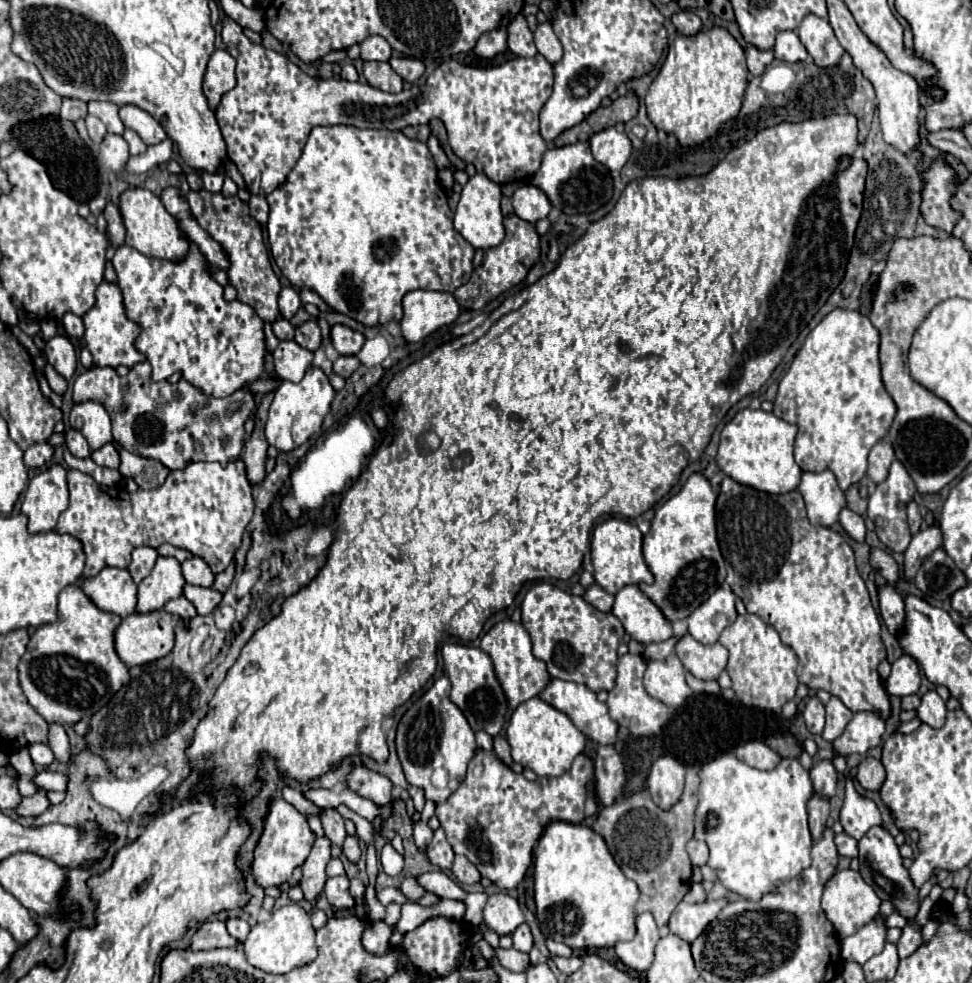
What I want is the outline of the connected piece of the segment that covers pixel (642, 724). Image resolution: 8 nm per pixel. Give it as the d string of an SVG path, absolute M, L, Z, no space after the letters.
M626 654L618 658L618 678L612 692L608 692L606 706L610 710L610 718L618 724L630 730L634 736L658 736L666 726L666 720L670 718L670 708L652 696L642 686L642 676L646 670L646 662L642 656Z

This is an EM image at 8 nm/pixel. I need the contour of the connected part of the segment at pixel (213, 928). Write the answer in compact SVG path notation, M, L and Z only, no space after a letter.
M206 920L202 922L194 936L192 936L192 950L212 950L212 948L236 948L240 942L236 938L232 938L224 926L224 922L220 920Z

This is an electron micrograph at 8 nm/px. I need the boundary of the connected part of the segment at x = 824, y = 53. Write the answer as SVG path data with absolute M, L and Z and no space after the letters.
M808 14L798 26L798 36L806 46L808 54L818 66L834 66L844 54L844 48L834 36L834 30L828 20Z

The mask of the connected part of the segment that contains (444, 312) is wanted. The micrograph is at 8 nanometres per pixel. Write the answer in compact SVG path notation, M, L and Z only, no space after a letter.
M414 290L402 298L402 310L402 336L408 342L420 342L434 330L452 324L458 318L460 306L450 292Z

